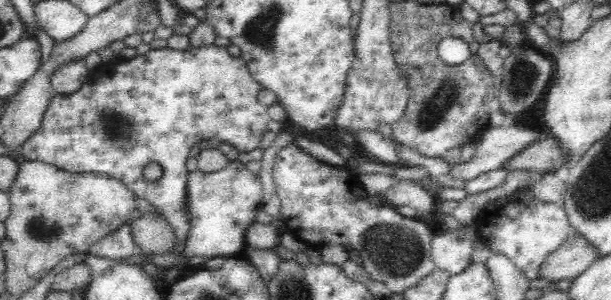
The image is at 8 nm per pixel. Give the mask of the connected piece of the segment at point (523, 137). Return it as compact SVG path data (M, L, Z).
M513 123L498 127L489 126L473 158L467 162L451 165L449 173L457 179L471 180L479 174L503 168L505 163L519 152L548 137L552 137L552 134L543 128L518 127Z

